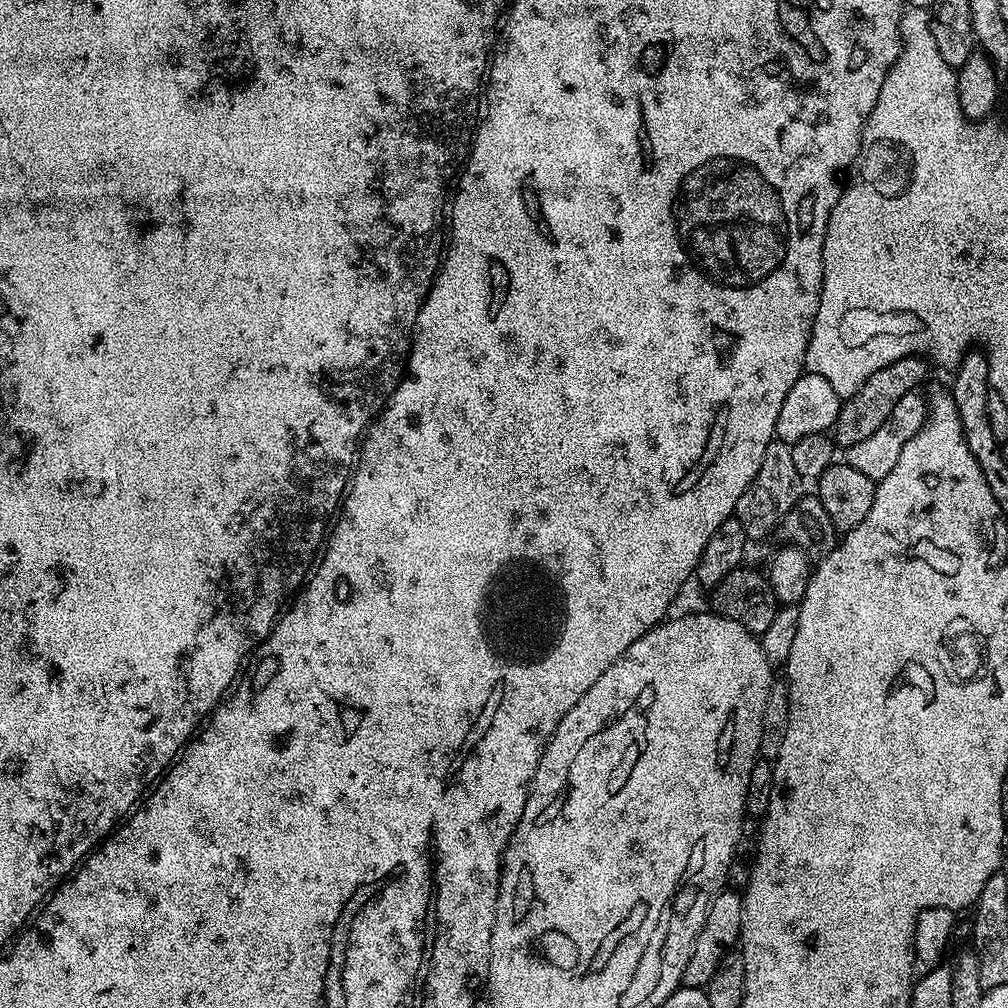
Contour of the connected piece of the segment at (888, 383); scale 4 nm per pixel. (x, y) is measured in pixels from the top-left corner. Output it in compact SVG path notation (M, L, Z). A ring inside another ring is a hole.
M903 356L902 359L892 362L890 366L870 374L870 378L866 378L863 386L853 396L847 397L841 403L844 405L841 406L840 413L836 416L835 443L839 447L841 444L841 449L846 450L858 442L863 442L865 438L870 438L870 434L874 434L874 431L878 430L883 422L886 422L891 411L894 410L902 397L920 386L918 384L923 382L928 368L930 369L929 363L923 357Z

